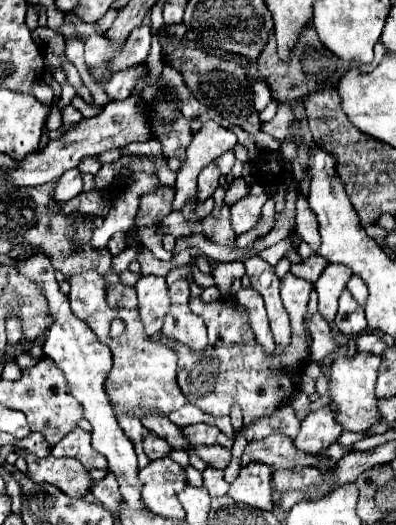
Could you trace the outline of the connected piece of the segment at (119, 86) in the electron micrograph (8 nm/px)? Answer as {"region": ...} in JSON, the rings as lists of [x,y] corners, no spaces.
{"region":[[[128,68],[128,70],[122,70],[122,72],[116,72],[106,84],[104,84],[104,92],[108,94],[110,100],[122,100],[122,98],[128,98],[132,88],[134,88],[134,82],[136,78],[142,74],[140,68]]]}

